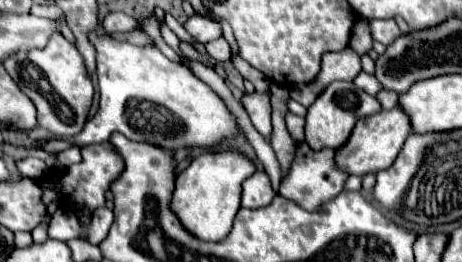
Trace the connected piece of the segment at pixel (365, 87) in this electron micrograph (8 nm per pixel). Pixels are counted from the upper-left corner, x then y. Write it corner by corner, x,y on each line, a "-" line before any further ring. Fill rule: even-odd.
360,71
360,75
354,79
354,85
358,85
358,89
362,89
362,91
368,91
370,95
376,95
382,89
380,83
376,81
376,77
368,75
364,71

